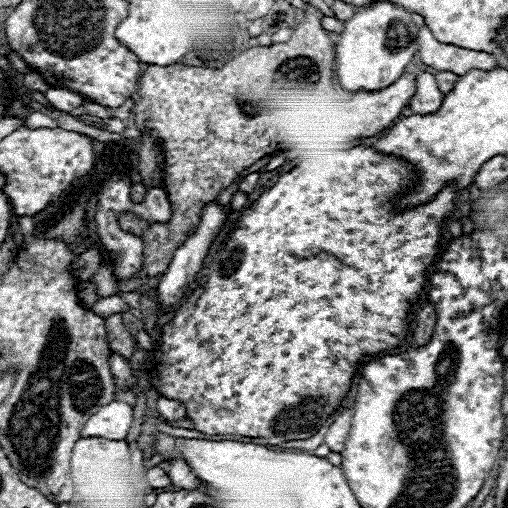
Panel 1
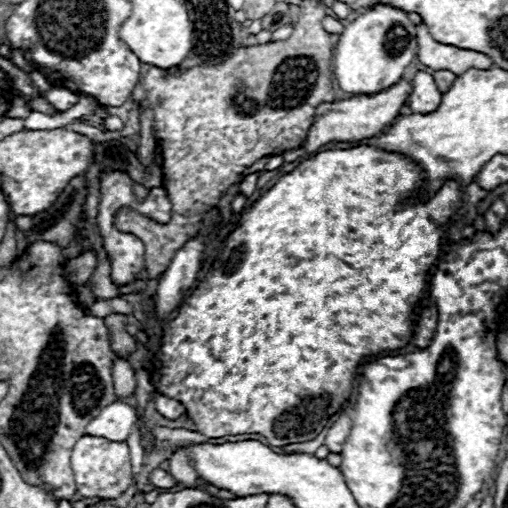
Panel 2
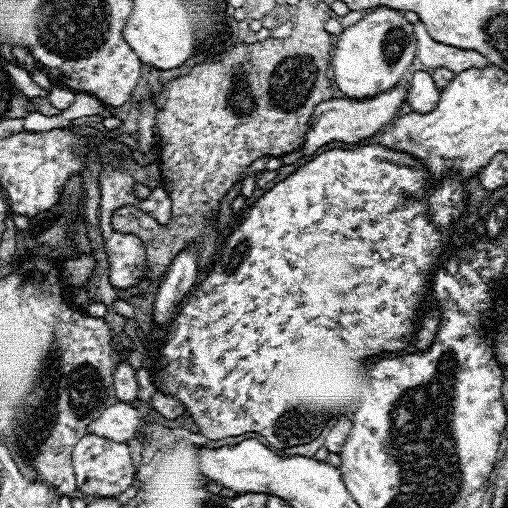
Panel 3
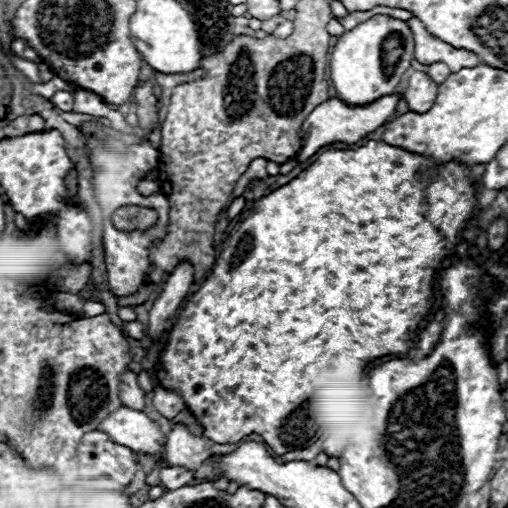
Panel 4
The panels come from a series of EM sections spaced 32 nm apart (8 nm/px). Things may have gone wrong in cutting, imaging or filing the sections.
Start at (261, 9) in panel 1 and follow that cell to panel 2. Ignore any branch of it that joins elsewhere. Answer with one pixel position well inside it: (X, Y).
(258, 4)

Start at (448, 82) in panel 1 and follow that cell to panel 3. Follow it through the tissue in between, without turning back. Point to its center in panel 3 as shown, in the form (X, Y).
(442, 76)

